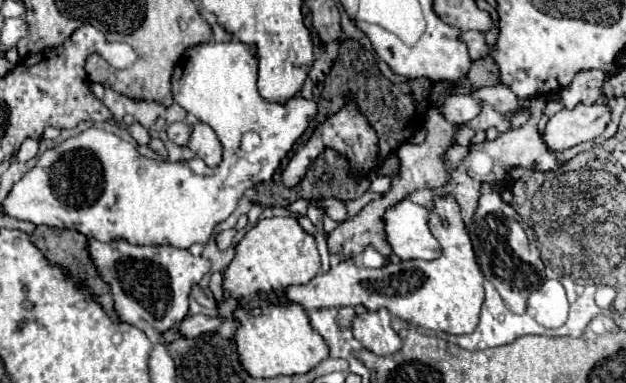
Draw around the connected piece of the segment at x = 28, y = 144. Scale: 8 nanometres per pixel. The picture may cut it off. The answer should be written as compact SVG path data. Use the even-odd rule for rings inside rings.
M27 138L27 140L21 144L19 152L17 152L17 160L19 160L19 162L27 162L27 160L31 160L33 156L37 156L37 152L39 152L39 140L37 140L37 138Z

